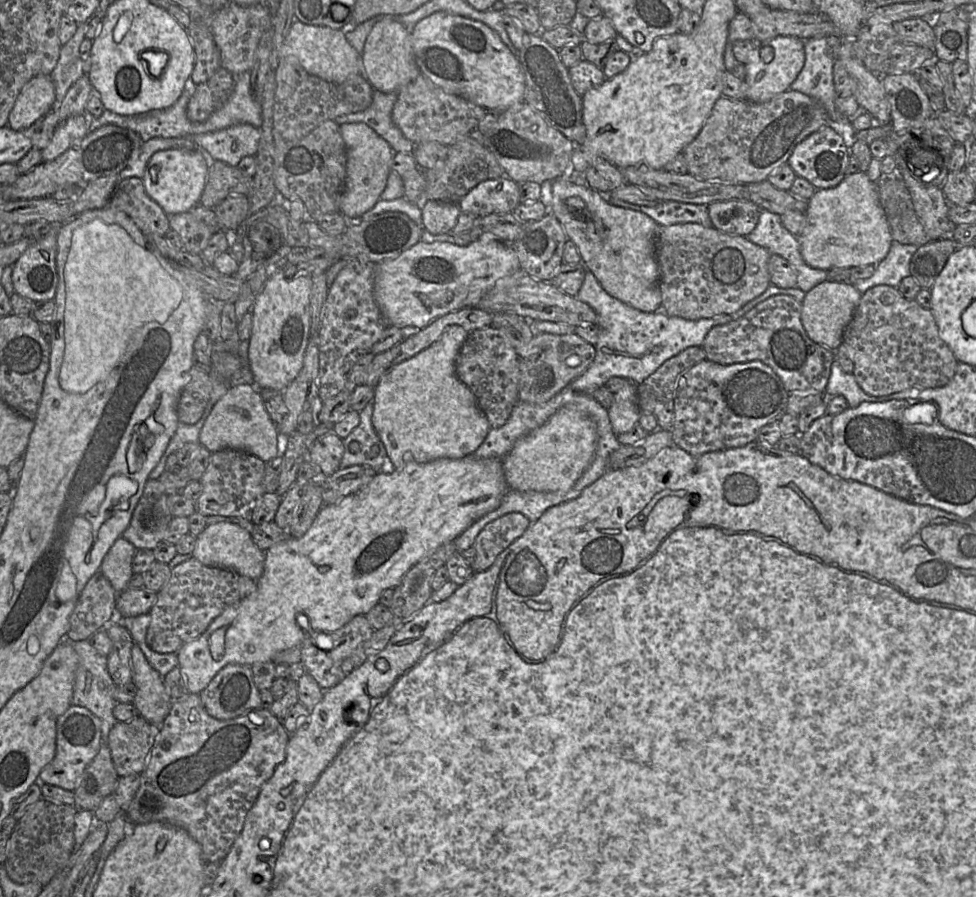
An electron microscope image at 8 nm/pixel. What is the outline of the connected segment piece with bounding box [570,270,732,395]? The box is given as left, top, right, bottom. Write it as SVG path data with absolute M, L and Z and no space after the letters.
M590 270L586 271L584 282L575 297L591 306L595 310L598 317L598 322L596 325L599 328L599 338L595 345L595 359L588 369L570 384L570 387L574 391L587 395L592 395L596 389L601 386L605 386L606 382L611 377L622 377L632 381L636 385L641 384L666 360L691 346L702 346L708 332L714 326L723 325L730 322L732 315L721 314L712 318L687 320L677 316L668 316L662 310L654 313L643 312L610 296L603 289L597 278Z

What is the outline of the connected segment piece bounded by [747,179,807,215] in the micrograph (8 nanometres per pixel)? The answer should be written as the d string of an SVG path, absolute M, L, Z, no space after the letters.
M767 179L747 184L749 201L760 209L781 215L786 211L805 212L807 201L794 196L789 191L775 188Z

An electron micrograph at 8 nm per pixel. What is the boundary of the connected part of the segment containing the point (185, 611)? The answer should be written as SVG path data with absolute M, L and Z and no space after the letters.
M193 556L170 570L169 579L149 612L151 621L146 634L148 647L160 654L176 653L186 642L204 633L225 608L257 590L257 581L225 568L205 566Z

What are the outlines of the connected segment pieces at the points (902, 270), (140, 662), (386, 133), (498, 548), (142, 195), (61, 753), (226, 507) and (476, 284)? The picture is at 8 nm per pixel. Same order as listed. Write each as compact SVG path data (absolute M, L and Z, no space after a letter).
M893 240L887 256L877 265L874 274L851 284L861 294L878 285L898 287L903 278L911 275L910 261L917 249L915 245L902 244Z
M135 642L131 649L131 665L132 682L136 686L133 705L138 715L160 726L173 702L165 689L163 677L149 664Z
M373 91L371 105L361 112L344 114L334 121L338 124L363 122L386 140L393 151L412 153L415 144L408 140L392 120L392 110L397 100L397 92Z
M511 512L488 523L477 535L473 548L476 555L474 572L488 569L509 545L528 529L531 522L521 513Z
M141 178L121 180L108 206L125 212L145 235L164 237L170 229L169 215L148 196Z
M71 705L56 722L56 753L53 760L40 772L39 779L45 784L58 786L68 791L74 790L87 766L101 747L100 720L88 709Z
M224 449L212 453L209 464L199 480L201 494L196 501L196 510L203 516L240 517L251 521L253 511L264 494L264 471L265 462L247 452Z
M490 232L481 234L467 246L420 240L398 257L376 266L375 300L388 326L417 331L449 312L475 307L498 279L519 269L511 243Z

